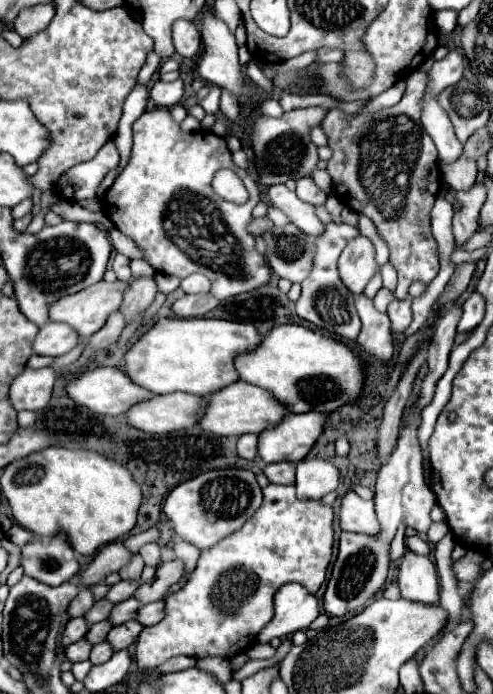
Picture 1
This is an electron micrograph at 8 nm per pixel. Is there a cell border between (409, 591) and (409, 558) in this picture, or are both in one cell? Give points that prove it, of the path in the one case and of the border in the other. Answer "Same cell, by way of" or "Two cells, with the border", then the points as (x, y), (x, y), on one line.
Same cell, by way of (413, 576)

